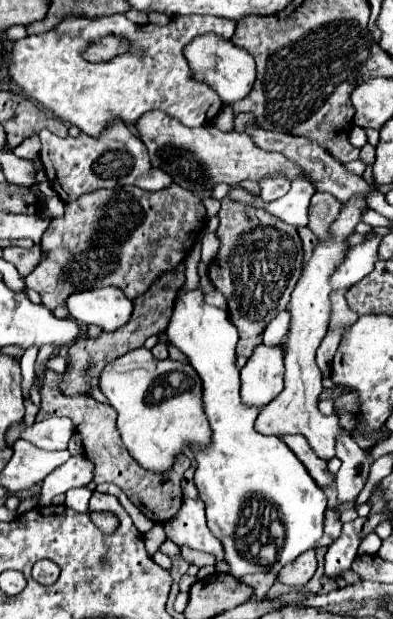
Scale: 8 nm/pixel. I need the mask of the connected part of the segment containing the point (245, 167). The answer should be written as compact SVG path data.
M150 111L146 113L138 125L136 125L142 143L148 147L152 165L158 169L164 169L172 179L182 185L184 189L190 189L194 193L200 193L200 197L210 197L210 189L216 183L228 183L228 185L238 185L246 179L252 181L262 181L262 177L274 175L274 173L284 173L290 181L304 177L312 185L314 181L310 175L294 165L294 161L286 159L282 153L274 151L264 151L260 149L250 135L246 133L224 133L216 129L214 125L204 125L204 127L186 127L178 119L162 113L162 111Z

